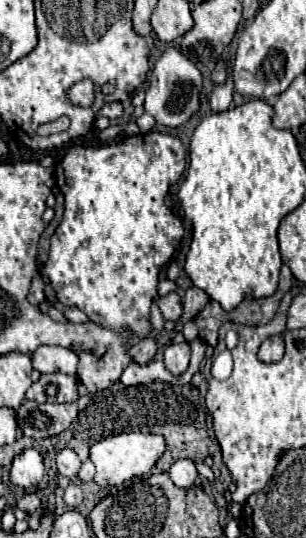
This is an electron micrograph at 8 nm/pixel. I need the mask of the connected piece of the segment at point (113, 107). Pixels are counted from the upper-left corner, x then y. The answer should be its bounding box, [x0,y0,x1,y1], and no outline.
[98,102,124,120]

